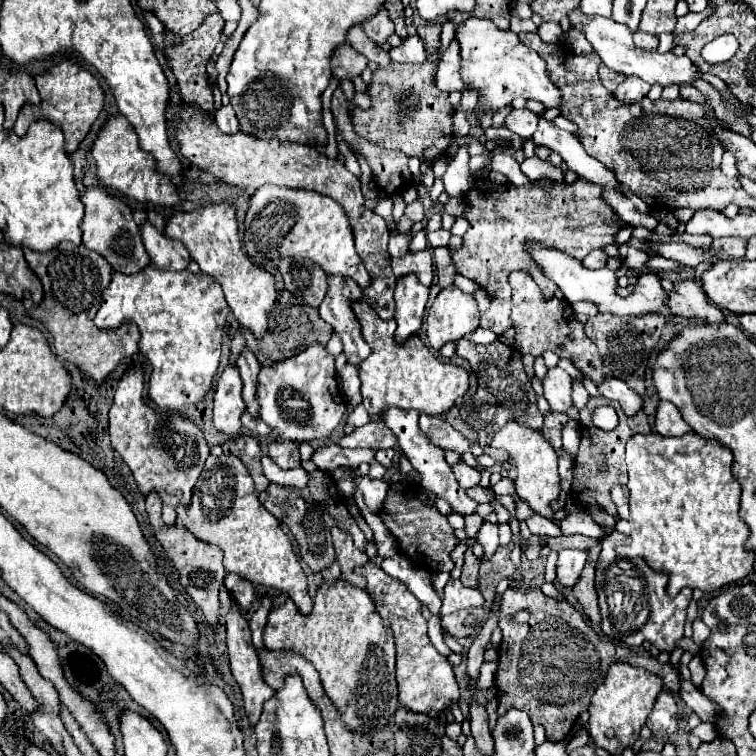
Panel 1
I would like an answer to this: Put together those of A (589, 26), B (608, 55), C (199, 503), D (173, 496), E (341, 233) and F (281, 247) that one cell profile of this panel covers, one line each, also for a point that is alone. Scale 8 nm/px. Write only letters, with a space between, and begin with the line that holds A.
A B
C
D
E F

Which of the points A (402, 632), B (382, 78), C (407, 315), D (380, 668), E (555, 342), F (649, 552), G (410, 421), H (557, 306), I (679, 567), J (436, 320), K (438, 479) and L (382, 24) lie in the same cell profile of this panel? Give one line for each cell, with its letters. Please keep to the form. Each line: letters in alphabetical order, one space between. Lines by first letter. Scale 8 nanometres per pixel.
A
B
C
D
E H
F I
G K
J
L

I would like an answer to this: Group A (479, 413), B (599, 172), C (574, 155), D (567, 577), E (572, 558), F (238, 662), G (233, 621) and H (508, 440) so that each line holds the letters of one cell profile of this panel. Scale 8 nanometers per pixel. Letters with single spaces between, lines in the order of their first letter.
A
B C
D E
F G
H

